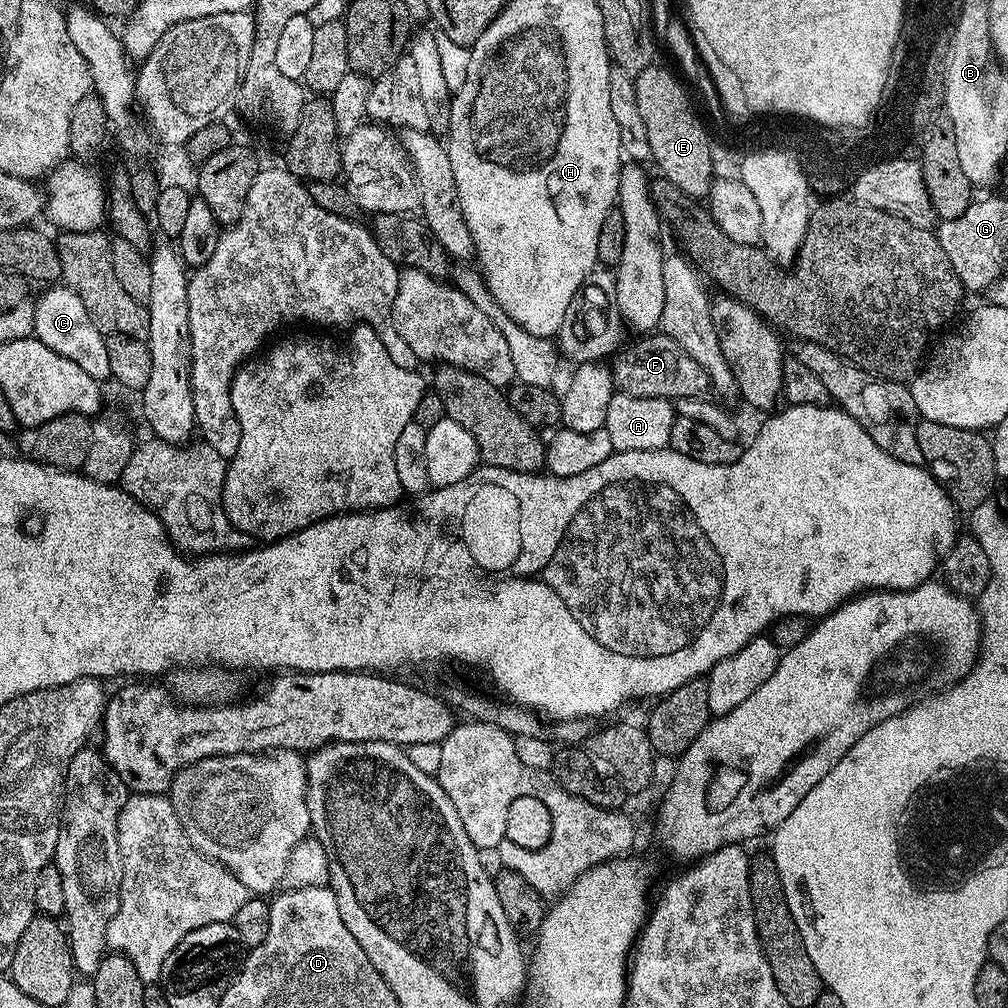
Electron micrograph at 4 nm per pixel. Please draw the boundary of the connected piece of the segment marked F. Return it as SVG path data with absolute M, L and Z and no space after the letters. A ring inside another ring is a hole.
M648 334L640 339L644 340L632 345L616 361L611 361L612 381L617 392L630 394L630 398L662 398L675 402L682 398L704 396L709 391L706 370L694 362L694 358L690 358L690 354L686 354L674 338Z

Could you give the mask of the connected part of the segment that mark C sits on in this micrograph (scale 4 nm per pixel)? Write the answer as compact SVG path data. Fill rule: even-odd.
M48 286L44 293L37 298L32 308L35 339L40 340L50 350L62 354L62 358L70 358L70 362L78 362L90 378L104 382L112 375L110 356L106 354L106 337L103 332L90 322L90 314L86 314L86 306L82 306L82 298L74 294L66 286Z

